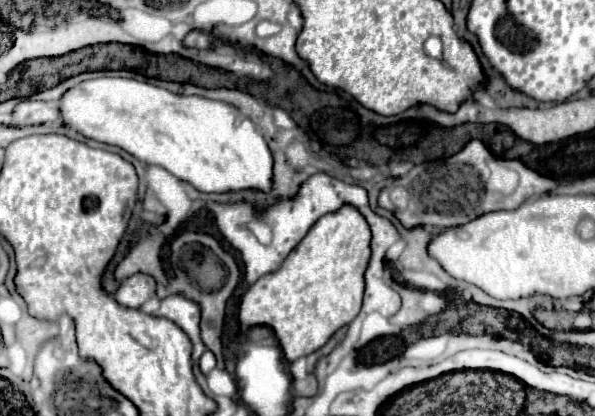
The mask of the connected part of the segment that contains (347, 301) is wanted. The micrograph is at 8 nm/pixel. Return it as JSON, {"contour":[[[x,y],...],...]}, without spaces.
{"contour":[[[343,206],[317,220],[305,240],[285,258],[285,264],[261,276],[245,292],[239,304],[239,330],[269,326],[287,362],[295,362],[325,346],[329,338],[361,310],[365,288],[363,272],[371,256],[369,240],[371,232],[365,218],[351,206]]]}

